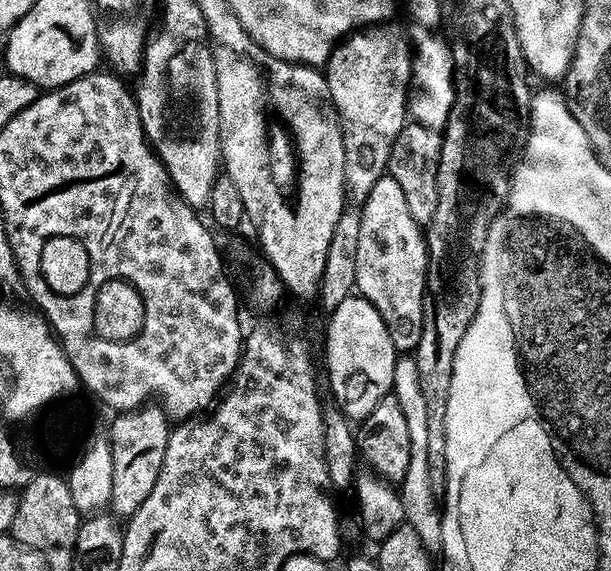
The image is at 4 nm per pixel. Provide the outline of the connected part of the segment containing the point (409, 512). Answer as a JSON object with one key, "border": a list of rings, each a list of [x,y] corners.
{"border":[[[400,356],[396,359],[392,395],[398,399],[398,404],[405,415],[410,437],[410,463],[407,467],[406,478],[399,487],[400,500],[403,502],[405,523],[413,527],[418,538],[426,546],[429,555],[441,553],[442,544],[442,508],[430,484],[429,455],[427,453],[427,405],[423,400],[422,388],[418,381],[418,370],[415,359],[410,356]]]}

